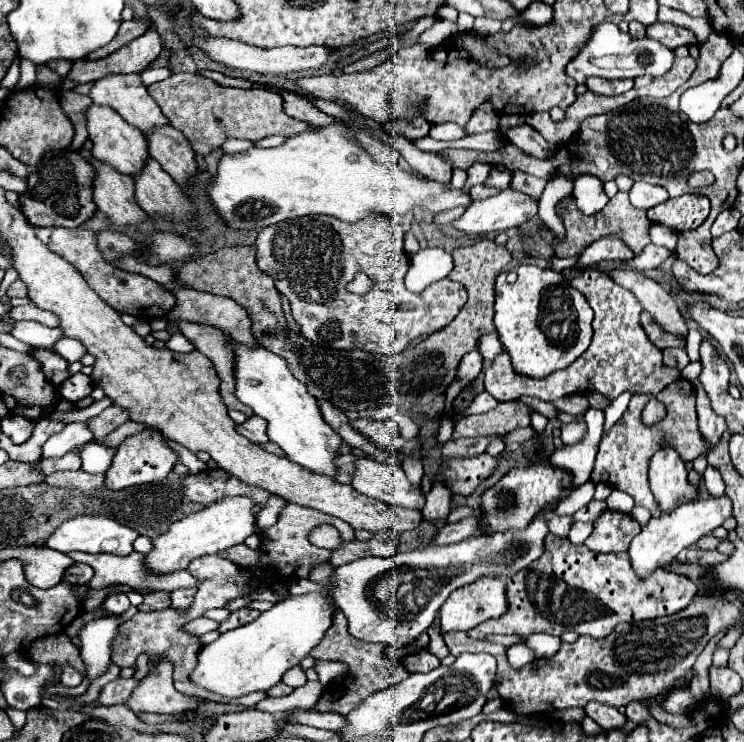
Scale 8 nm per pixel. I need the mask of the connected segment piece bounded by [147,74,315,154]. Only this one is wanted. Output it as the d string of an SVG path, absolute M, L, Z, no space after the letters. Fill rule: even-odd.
M171 74L167 80L151 84L147 90L165 118L171 120L171 126L185 134L197 154L207 154L229 138L257 142L271 134L291 138L293 134L315 130L315 126L287 116L283 110L283 98L275 92L225 88L201 74Z

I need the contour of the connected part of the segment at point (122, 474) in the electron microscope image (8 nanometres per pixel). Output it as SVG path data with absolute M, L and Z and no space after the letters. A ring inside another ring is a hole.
M145 430L139 432L135 436L129 436L125 442L119 444L119 448L115 450L113 462L109 466L107 480L105 480L105 488L109 490L121 490L121 488L129 488L129 486L137 486L137 484L149 484L153 480L163 480L175 466L177 462L177 454L171 452L165 444L161 434L153 432L153 430Z

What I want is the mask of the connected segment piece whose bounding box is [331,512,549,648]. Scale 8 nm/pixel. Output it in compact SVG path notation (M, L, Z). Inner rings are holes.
M541 512L525 530L509 530L505 534L493 534L493 536L473 536L463 542L451 544L451 546L427 546L423 550L413 552L397 552L391 558L361 558L355 562L349 562L345 566L339 566L331 576L331 598L337 608L347 616L349 622L349 634L357 640L365 642L381 642L393 648L403 648L411 644L421 632L425 632L435 616L439 606L445 602L445 598L455 590L469 582L473 582L479 576L493 574L509 578L515 572L527 568L533 560L537 560L543 554L543 538L547 536L549 528L545 522L545 514ZM429 578L439 578L437 584L433 584Z

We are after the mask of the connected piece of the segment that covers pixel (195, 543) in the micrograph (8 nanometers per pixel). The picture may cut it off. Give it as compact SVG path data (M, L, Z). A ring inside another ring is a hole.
M223 498L213 506L185 516L183 520L175 522L167 534L153 540L153 550L145 556L145 568L149 574L171 574L179 570L187 570L191 560L199 556L217 554L227 550L235 544L241 544L249 534L255 532L255 512L253 502L249 498Z

